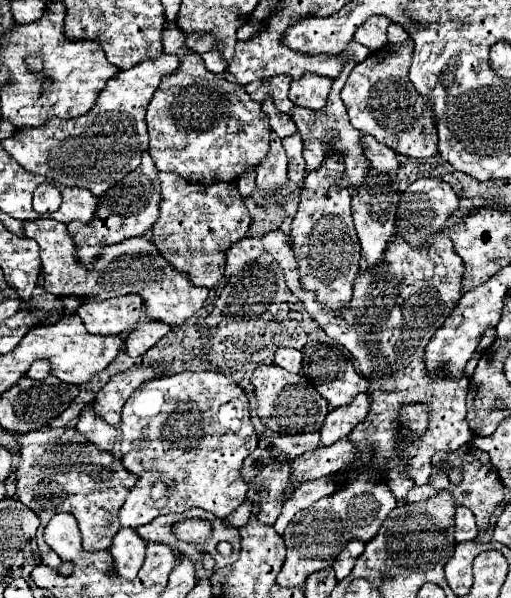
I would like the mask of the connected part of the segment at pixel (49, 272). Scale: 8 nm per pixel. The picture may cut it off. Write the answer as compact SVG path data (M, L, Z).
M37 219L37 221L25 221L25 235L35 239L41 247L41 263L43 263L44 289L55 296L75 295L77 297L95 297L99 301L127 295L127 293L139 293L143 295L143 301L147 305L147 313L151 319L163 321L167 325L179 325L185 323L189 317L193 317L207 299L207 289L195 287L189 283L185 273L175 271L157 251L157 247L143 235L125 239L123 243L109 245L97 263L97 269L87 271L79 261L77 252L73 247L73 239L67 233L65 223L51 221L51 219Z

